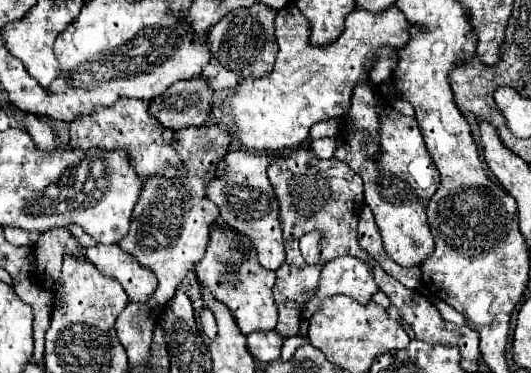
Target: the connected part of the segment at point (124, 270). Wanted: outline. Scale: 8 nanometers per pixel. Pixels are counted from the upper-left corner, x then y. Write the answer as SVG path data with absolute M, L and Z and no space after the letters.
M97 243L95 247L85 249L85 257L99 269L101 275L119 281L129 301L143 303L157 287L157 279L145 267L137 265L133 257L129 257L127 253L121 253L117 245Z

